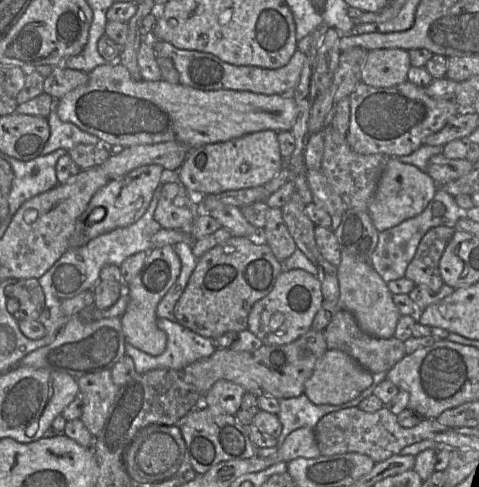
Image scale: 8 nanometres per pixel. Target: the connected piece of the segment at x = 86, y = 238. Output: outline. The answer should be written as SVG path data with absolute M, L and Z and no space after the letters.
M150 164L138 167L120 178L110 179L95 193L87 208L78 217L69 239L68 249L83 247L102 234L130 226L138 221L148 210L154 192L160 185L163 171L162 166Z

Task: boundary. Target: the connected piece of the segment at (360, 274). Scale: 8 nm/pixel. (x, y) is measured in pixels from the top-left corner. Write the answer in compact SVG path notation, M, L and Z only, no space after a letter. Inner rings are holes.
M341 251L341 261L337 266L337 280L339 289L337 305L341 309L349 311L364 332L382 339L395 337L396 326L402 315L394 305L393 294L389 291L387 283L371 264Z

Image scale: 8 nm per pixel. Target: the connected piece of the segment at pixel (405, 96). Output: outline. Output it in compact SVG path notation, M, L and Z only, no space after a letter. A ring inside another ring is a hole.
M409 81L392 87L373 87L360 82L348 97L350 122L346 140L360 154L409 155L461 111L453 99L431 97L424 87Z

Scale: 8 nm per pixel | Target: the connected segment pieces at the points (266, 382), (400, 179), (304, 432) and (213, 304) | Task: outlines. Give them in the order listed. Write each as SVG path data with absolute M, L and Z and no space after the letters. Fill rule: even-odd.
M310 330L292 342L279 345L262 343L262 346L254 351L239 351L231 347L217 348L212 355L188 364L181 371L183 379L192 384L203 396L215 382L224 379L239 384L247 393L257 396L270 396L275 399L294 398L304 394L305 382L312 376L317 362L327 350L329 349L323 333Z
M391 158L378 181L375 193L368 206L368 214L374 227L378 231L384 231L400 224L405 220L419 215L434 197L440 186L441 185L436 185L434 180L427 173L421 171L416 166L403 163L395 158Z
M299 428L294 430L285 438L279 447L277 458L280 463L286 465L296 458L317 458L321 456L314 428Z
M233 236L198 259L186 288L175 305L175 321L210 339L229 331L247 329L251 307L271 291L276 277L282 271L283 264L262 238L250 240Z

